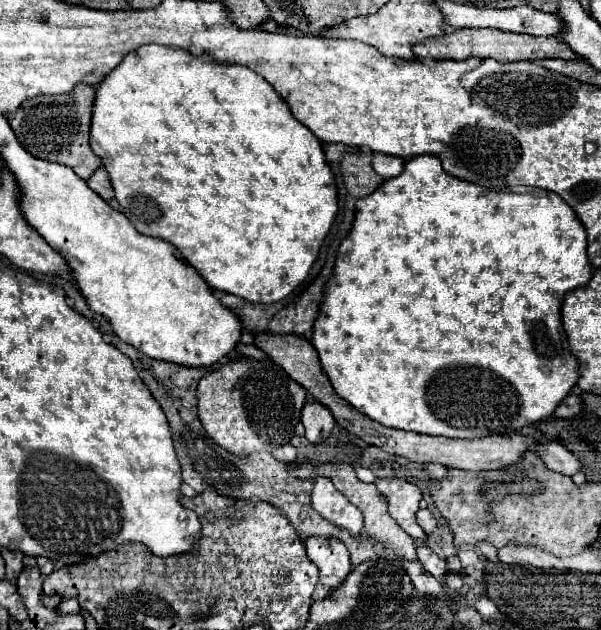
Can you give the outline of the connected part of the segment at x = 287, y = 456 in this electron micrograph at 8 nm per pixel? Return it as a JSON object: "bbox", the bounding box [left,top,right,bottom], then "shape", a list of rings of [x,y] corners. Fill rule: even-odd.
{"bbox":[272,445,298,463],"shape":[[[284,445],[284,447],[280,447],[280,449],[274,449],[274,451],[272,451],[272,457],[276,457],[276,459],[282,461],[282,463],[288,463],[288,461],[298,459],[298,451],[296,451],[296,447],[292,447],[292,445]]]}

